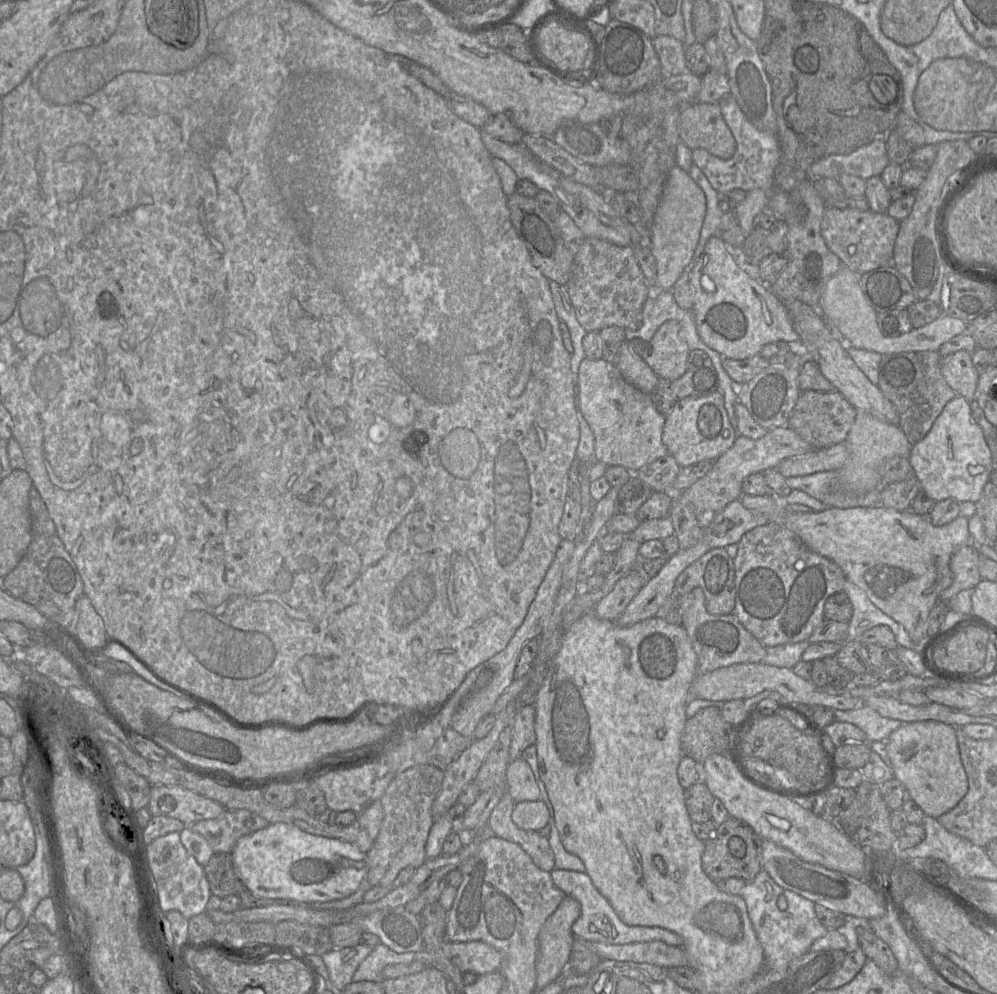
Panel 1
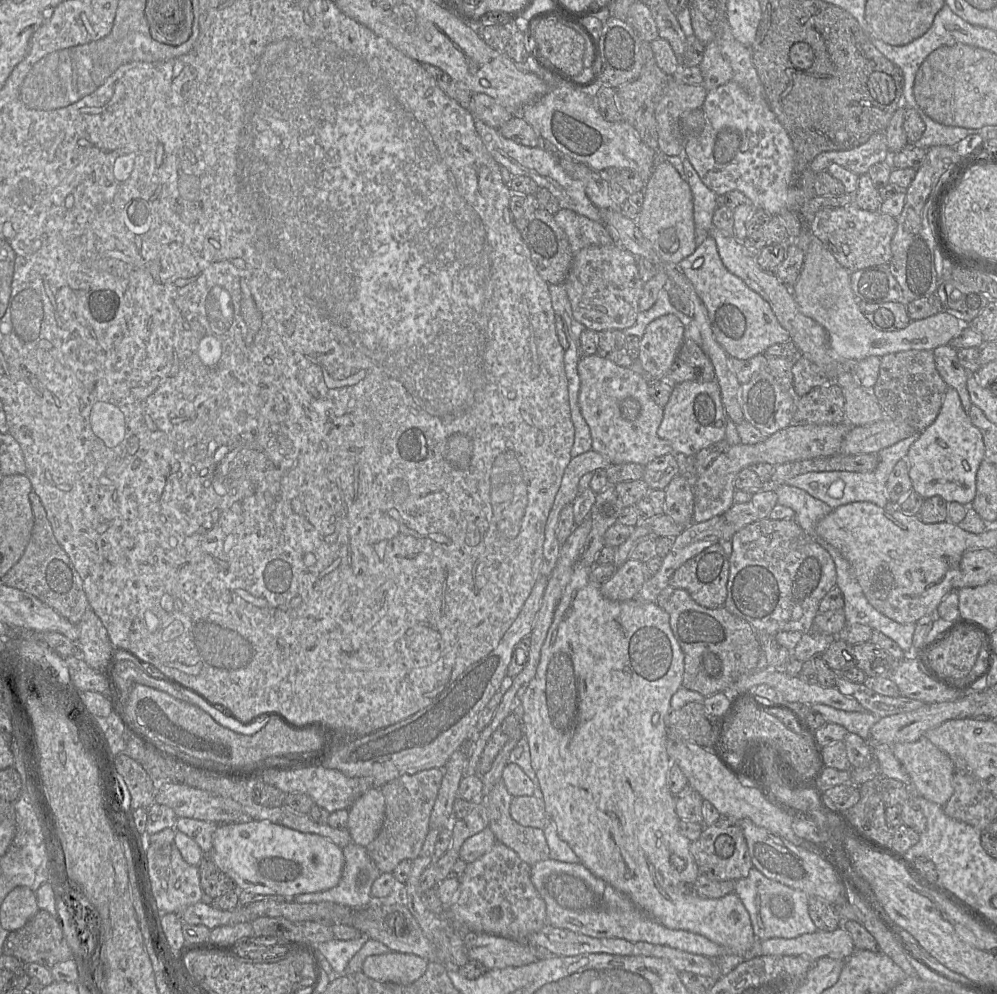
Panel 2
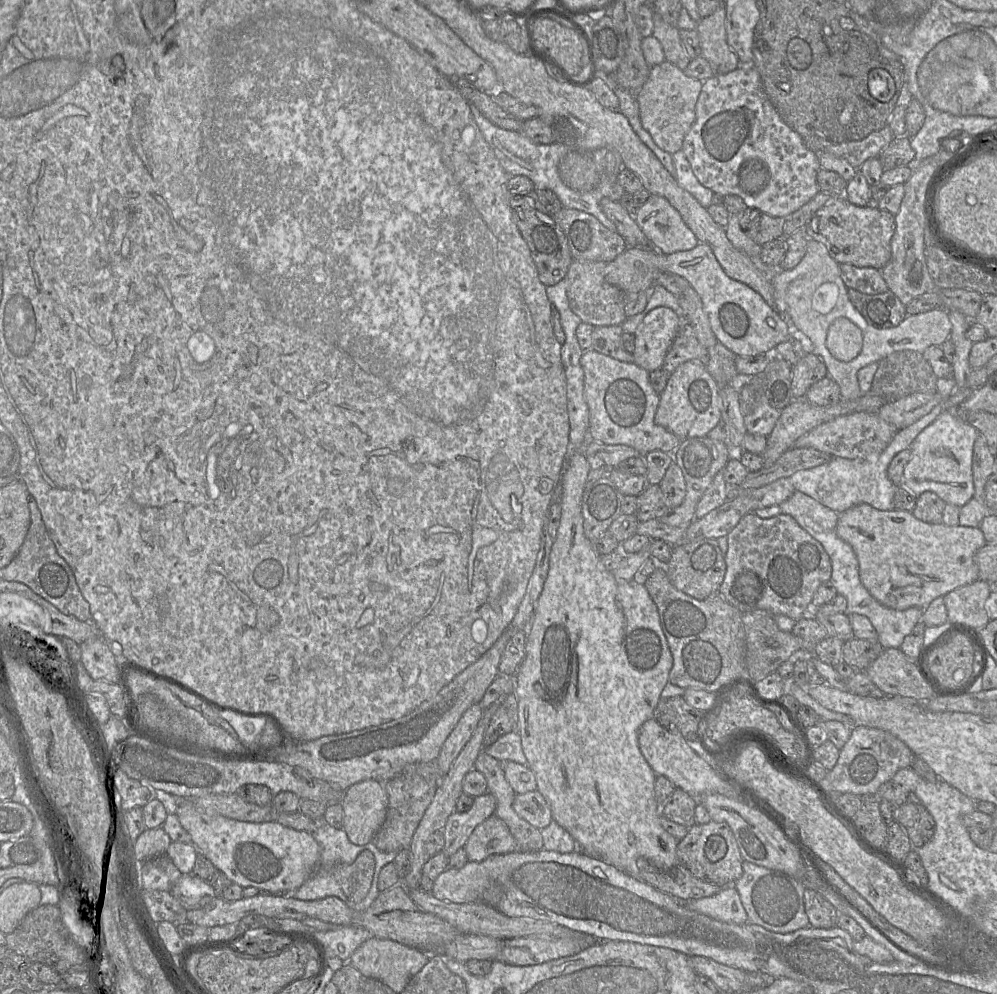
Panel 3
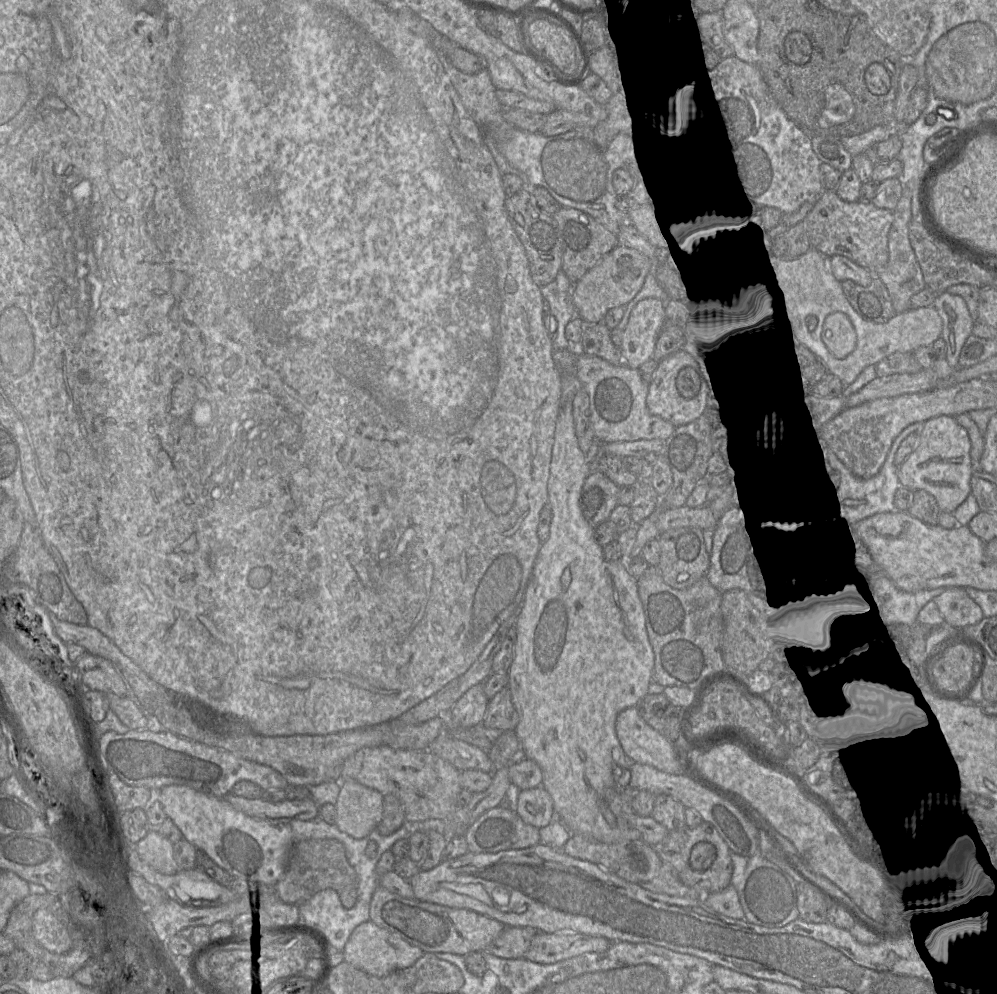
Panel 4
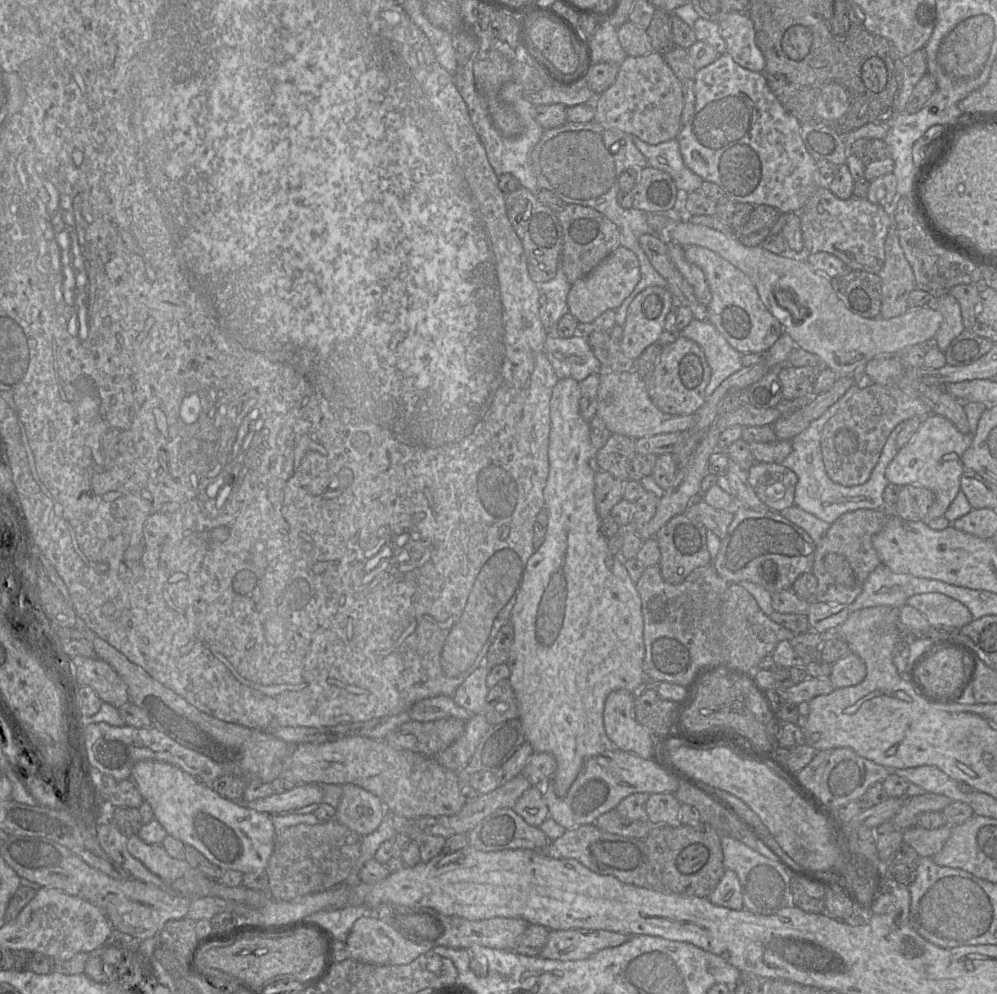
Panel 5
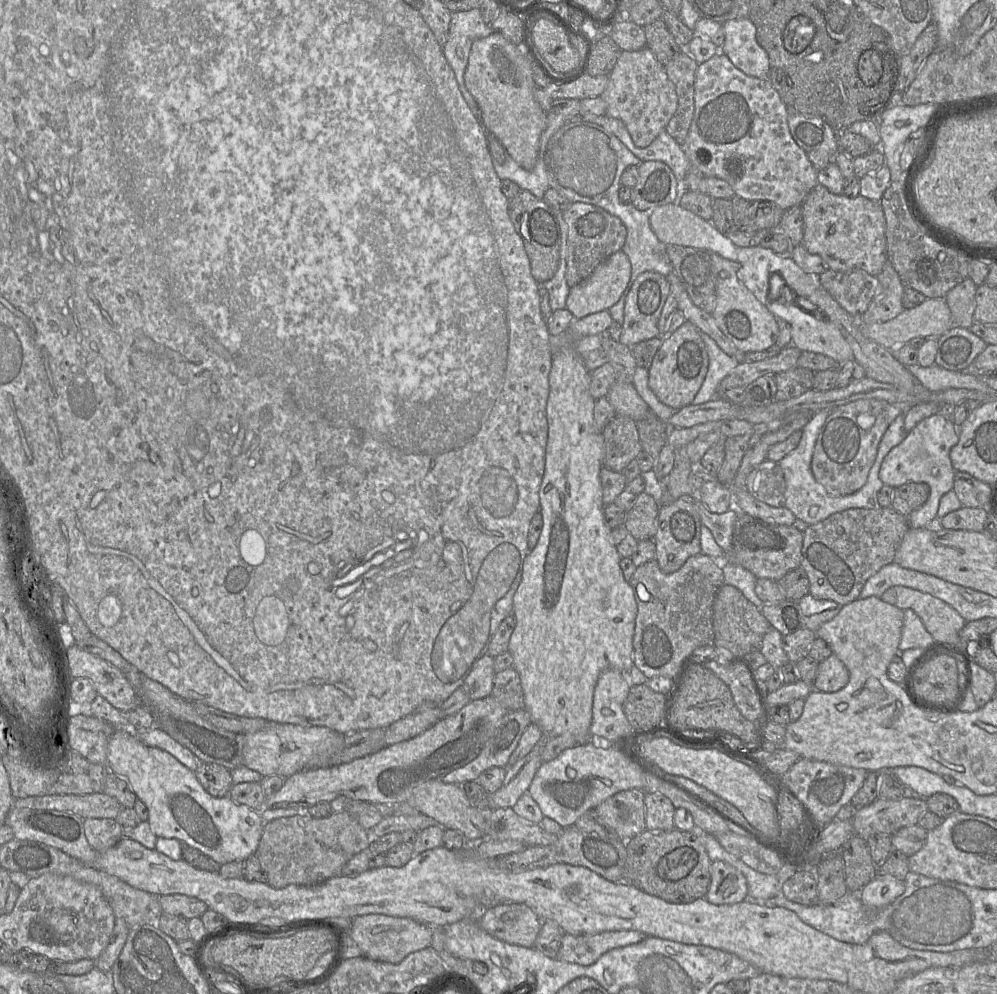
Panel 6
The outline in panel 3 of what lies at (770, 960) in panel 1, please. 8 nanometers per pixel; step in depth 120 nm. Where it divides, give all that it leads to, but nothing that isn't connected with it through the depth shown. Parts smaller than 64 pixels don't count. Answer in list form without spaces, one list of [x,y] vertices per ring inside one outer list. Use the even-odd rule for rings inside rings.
[[[743,861],[743,874],[733,885],[747,913],[747,922],[776,933],[790,933],[810,926],[804,907],[804,883],[781,871]]]

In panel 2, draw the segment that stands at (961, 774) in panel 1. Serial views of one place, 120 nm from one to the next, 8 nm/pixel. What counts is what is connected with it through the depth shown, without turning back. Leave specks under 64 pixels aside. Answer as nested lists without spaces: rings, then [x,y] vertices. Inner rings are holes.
[[[925,737],[915,742],[894,744],[892,752],[909,775],[915,794],[942,807],[948,802],[954,791],[955,767],[945,752]]]

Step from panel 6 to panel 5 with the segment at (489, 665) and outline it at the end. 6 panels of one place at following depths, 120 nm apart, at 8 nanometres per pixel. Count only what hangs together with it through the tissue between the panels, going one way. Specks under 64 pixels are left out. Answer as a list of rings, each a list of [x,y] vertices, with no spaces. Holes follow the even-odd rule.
[[[486,664],[474,670],[454,692],[452,698],[455,703],[472,714],[482,714],[489,690],[486,683],[489,672]]]

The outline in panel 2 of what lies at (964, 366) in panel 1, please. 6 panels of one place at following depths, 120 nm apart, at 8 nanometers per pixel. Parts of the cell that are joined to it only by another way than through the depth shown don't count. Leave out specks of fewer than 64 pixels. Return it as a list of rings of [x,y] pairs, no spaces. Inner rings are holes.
[[[947,345],[938,346],[933,350],[937,369],[949,387],[957,390],[965,411],[969,414],[971,405],[970,394],[967,389],[968,370],[958,359],[955,347]]]

